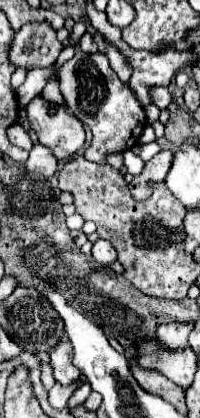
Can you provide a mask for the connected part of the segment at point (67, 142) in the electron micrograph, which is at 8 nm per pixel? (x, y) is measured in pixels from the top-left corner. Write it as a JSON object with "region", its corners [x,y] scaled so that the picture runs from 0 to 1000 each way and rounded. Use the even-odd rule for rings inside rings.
{"region":[[[180,227],[130,266],[190,337],[250,352],[290,380],[350,380],[420,347],[420,299],[370,275],[330,270],[310,251],[270,251],[210,227]]]}

